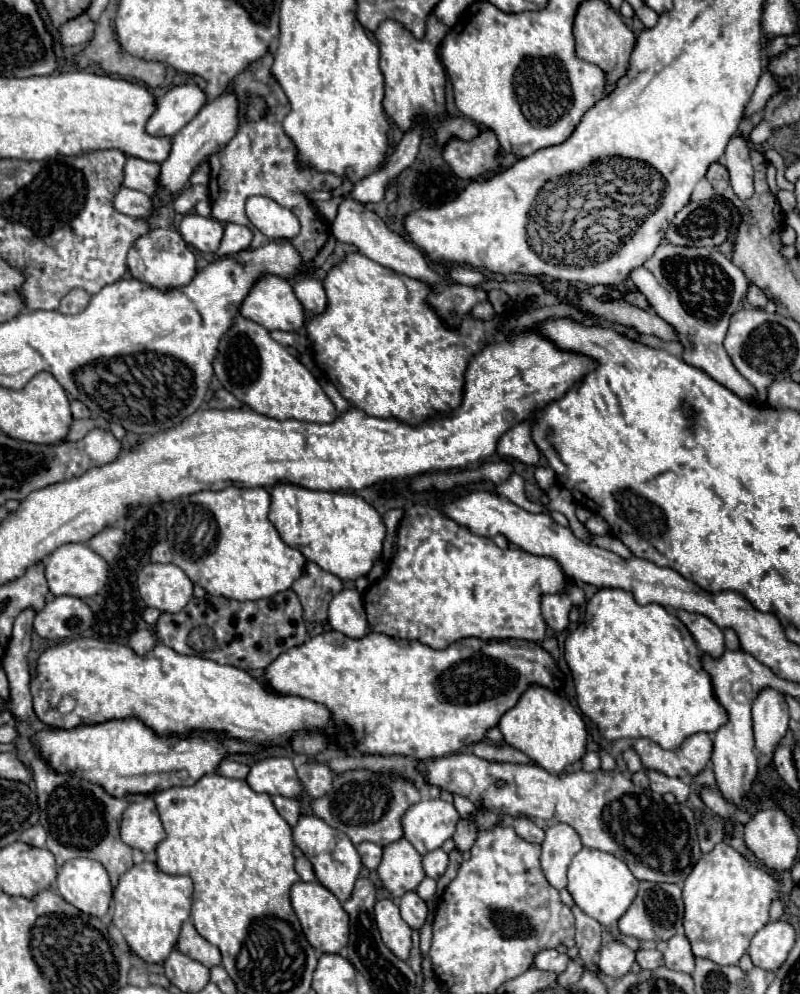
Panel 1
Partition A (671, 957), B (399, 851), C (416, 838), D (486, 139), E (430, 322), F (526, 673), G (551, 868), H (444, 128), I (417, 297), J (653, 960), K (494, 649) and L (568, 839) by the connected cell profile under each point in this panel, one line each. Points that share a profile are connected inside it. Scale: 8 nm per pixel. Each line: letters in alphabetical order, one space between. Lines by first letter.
A
B
C
D
E I
F K
G L
H
J

